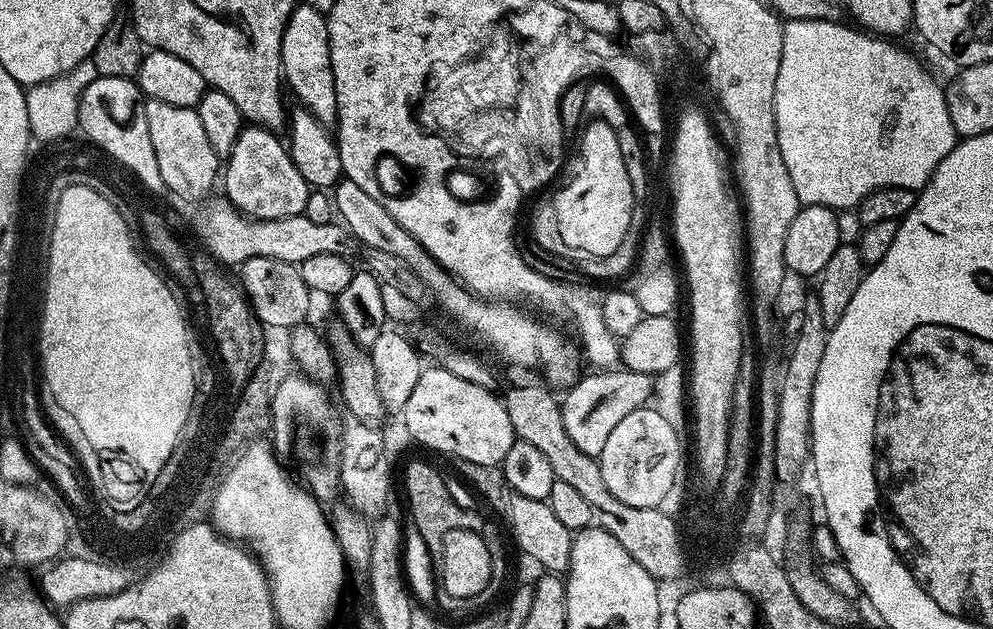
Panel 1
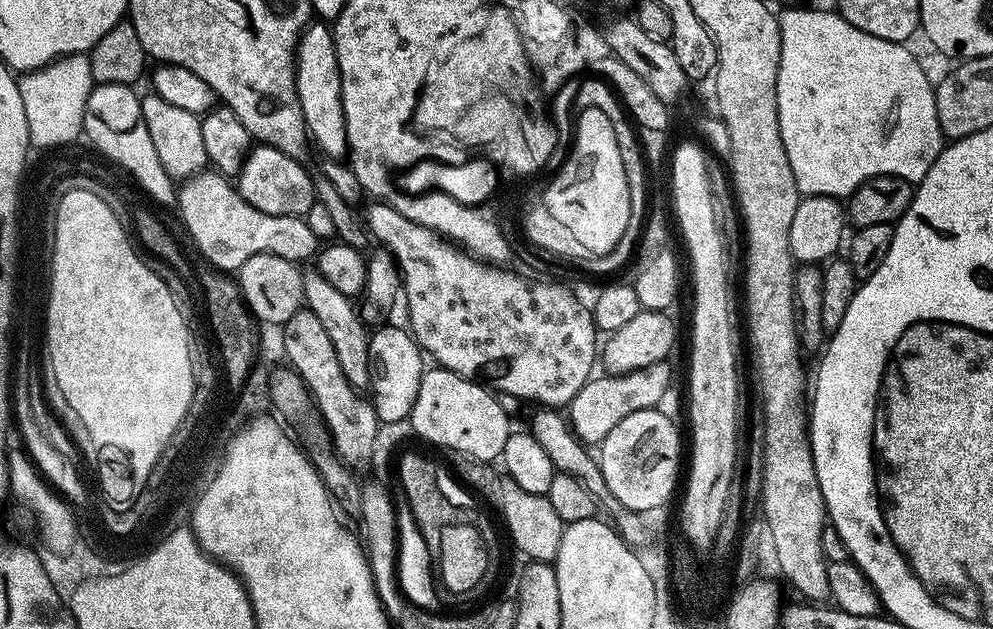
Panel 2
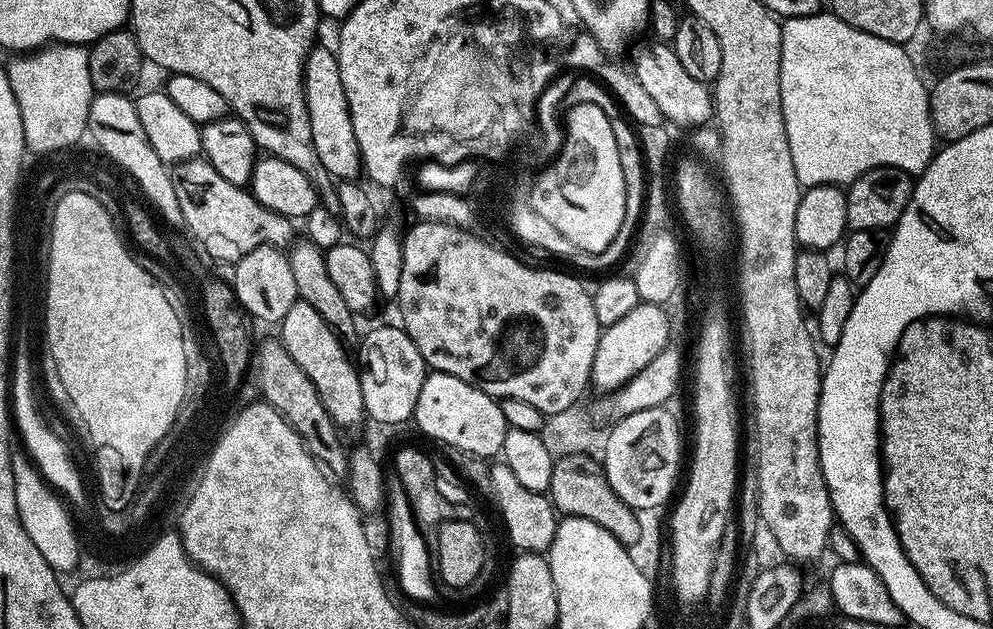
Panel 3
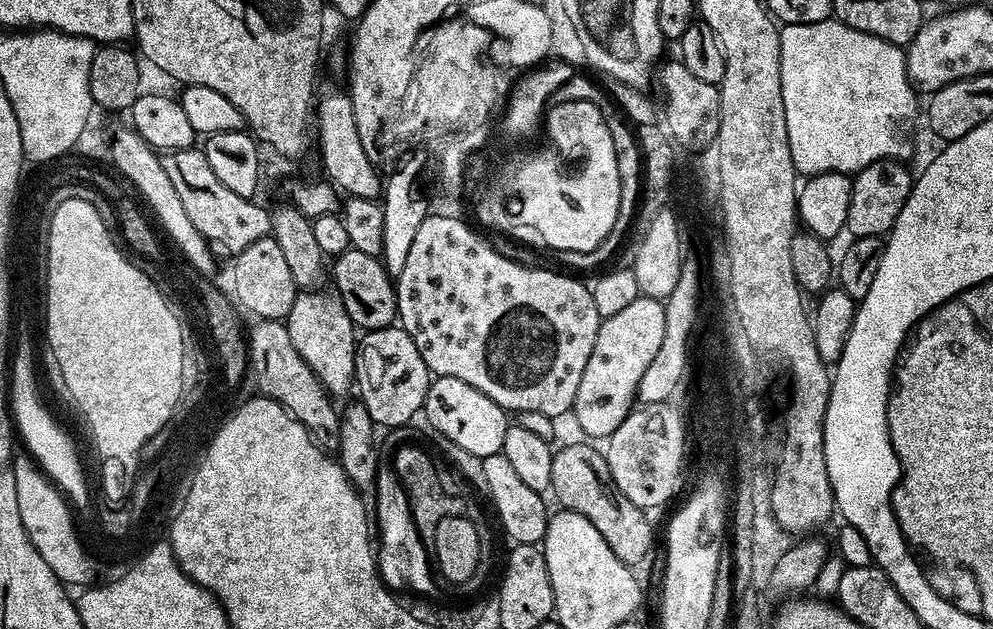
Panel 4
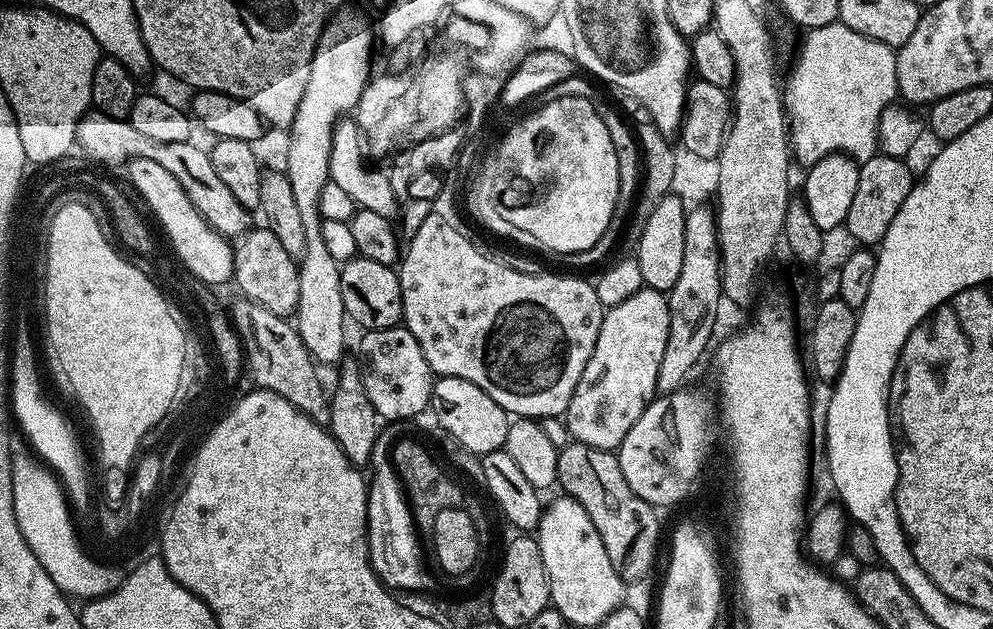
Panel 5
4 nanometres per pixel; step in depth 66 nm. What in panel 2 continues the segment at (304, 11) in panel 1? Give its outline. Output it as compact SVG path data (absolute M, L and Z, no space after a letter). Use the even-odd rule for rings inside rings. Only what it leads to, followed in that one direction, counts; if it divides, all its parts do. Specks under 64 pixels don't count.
M309 23L300 33L300 40L296 44L296 93L311 143L315 147L317 144L328 155L329 161L343 161L348 139L346 114L342 110L342 78L338 70L336 43L332 37L332 29L327 23Z

